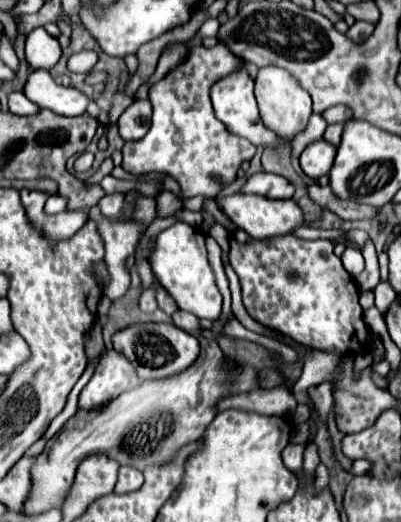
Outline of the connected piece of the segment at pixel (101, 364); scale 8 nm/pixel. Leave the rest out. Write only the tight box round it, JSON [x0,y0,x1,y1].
[78,349,140,409]

